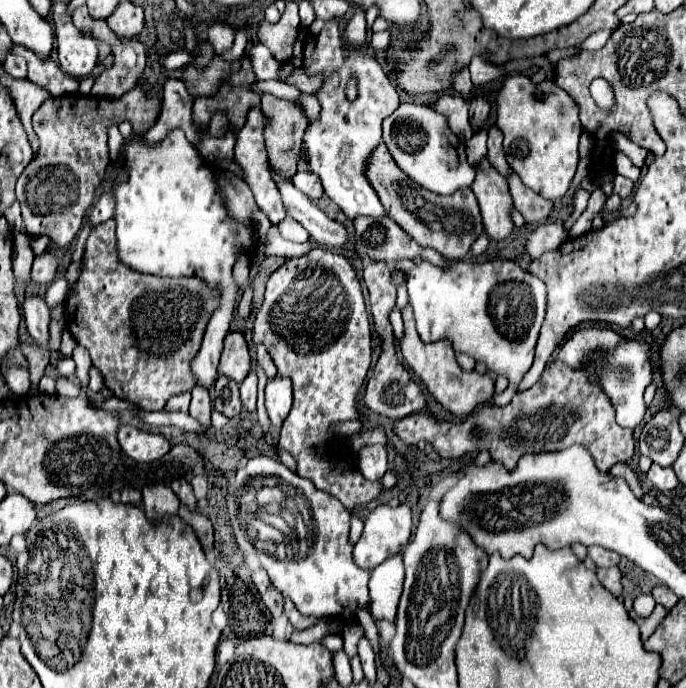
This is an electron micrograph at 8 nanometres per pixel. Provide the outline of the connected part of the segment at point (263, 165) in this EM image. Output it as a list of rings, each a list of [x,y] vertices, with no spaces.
[[[253,107],[249,111],[249,117],[247,117],[247,123],[245,127],[237,133],[237,147],[235,147],[235,161],[239,163],[239,167],[245,171],[245,183],[251,187],[253,195],[255,195],[255,203],[259,205],[261,209],[261,203],[259,201],[279,201],[275,205],[269,205],[271,209],[261,209],[271,223],[281,223],[285,219],[285,209],[283,209],[283,203],[281,203],[281,195],[277,191],[277,185],[273,183],[271,179],[271,169],[269,169],[269,157],[267,157],[267,149],[265,149],[265,141],[263,141],[263,125],[265,125],[265,119],[261,115],[261,109],[259,107]]]

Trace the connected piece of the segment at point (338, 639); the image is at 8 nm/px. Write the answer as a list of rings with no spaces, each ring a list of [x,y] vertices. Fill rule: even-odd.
[[[329,635],[321,640],[322,644],[330,651],[335,652],[343,649],[344,638],[342,635]]]

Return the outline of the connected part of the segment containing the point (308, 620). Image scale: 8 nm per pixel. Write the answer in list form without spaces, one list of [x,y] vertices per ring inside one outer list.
[[[285,599],[285,615],[289,617],[289,623],[293,625],[293,629],[295,629],[295,631],[309,629],[309,627],[313,627],[313,625],[317,623],[317,619],[301,615],[301,613],[297,611],[297,607],[293,607],[293,601],[289,601],[289,599]]]

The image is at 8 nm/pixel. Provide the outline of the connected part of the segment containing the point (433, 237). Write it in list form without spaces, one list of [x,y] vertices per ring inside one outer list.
[[[381,141],[373,153],[369,155],[369,163],[365,169],[367,181],[379,195],[387,215],[421,247],[431,247],[441,253],[449,261],[459,261],[469,253],[473,241],[483,233],[481,213],[477,199],[469,187],[453,193],[453,195],[435,195],[417,183],[413,183],[393,161],[387,145]]]

